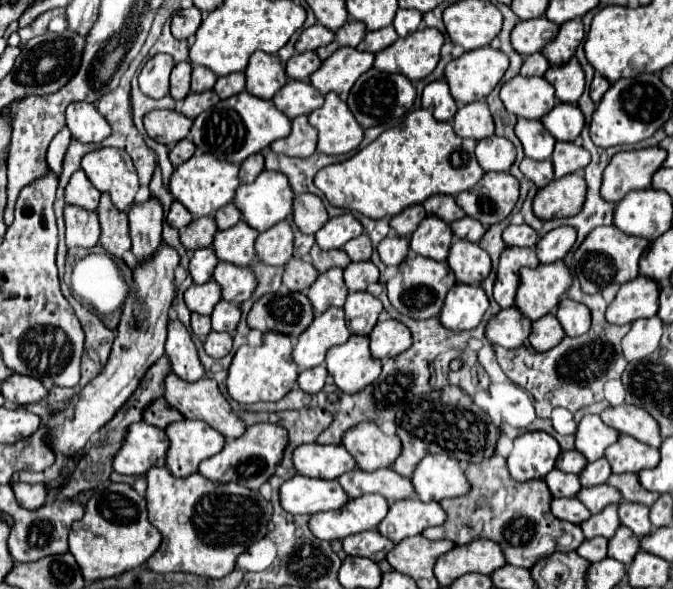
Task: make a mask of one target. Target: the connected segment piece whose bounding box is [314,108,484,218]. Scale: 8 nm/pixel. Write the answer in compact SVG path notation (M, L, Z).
M420 108L410 112L404 118L402 128L390 128L382 132L364 150L348 158L346 162L338 162L338 164L322 168L322 172L318 172L318 176L314 178L314 184L324 192L326 200L332 206L346 208L348 212L360 212L368 218L384 218L384 216L390 218L412 204L422 204L432 194L456 196L464 190L470 190L484 176L484 170L480 168L474 156L474 146L476 146L476 140L460 138L454 132L450 122L438 122L434 120L430 110Z

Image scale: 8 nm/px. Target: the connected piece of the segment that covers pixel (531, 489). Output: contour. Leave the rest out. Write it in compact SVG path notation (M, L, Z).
M498 452L478 464L468 464L464 472L470 492L466 496L440 500L440 506L446 512L446 524L426 528L422 536L430 540L446 538L454 544L468 544L476 538L488 538L502 548L508 564L532 568L534 560L526 556L526 548L536 546L544 536L558 534L556 516L550 512L552 494L544 480L530 480L526 484L512 480L506 460Z

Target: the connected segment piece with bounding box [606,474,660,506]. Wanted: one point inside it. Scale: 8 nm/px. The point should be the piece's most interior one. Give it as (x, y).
(627, 484)

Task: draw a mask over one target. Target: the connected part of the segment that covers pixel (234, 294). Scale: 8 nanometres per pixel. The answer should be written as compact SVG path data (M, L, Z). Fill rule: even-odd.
M218 262L214 270L214 280L222 288L222 298L232 304L240 304L248 300L252 290L256 288L256 278L248 266L242 268L242 266Z

